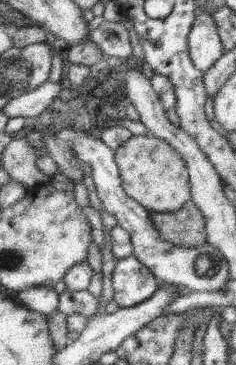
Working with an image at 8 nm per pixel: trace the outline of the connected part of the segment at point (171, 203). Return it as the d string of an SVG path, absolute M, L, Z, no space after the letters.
M151 134L132 135L115 150L124 192L151 212L174 212L191 200L189 172L171 144Z

